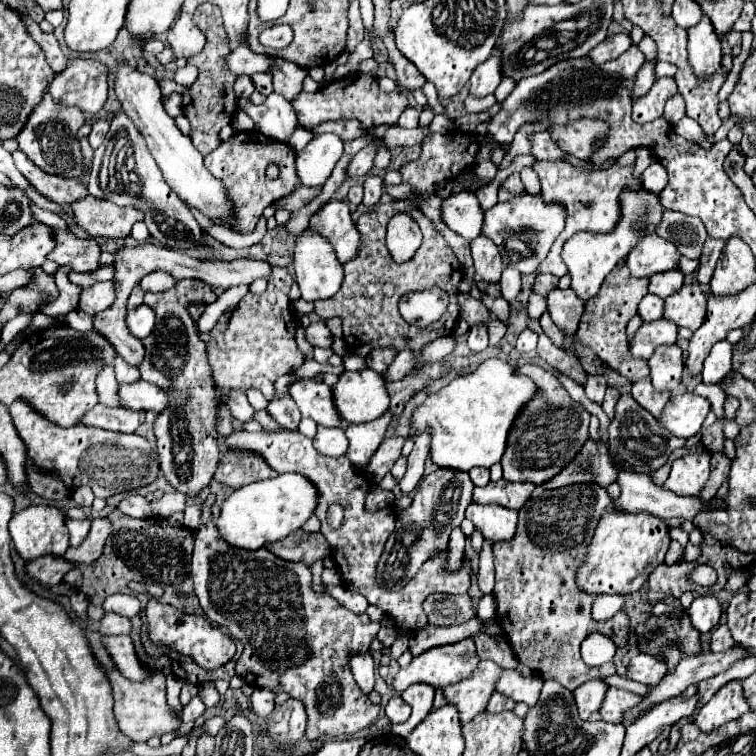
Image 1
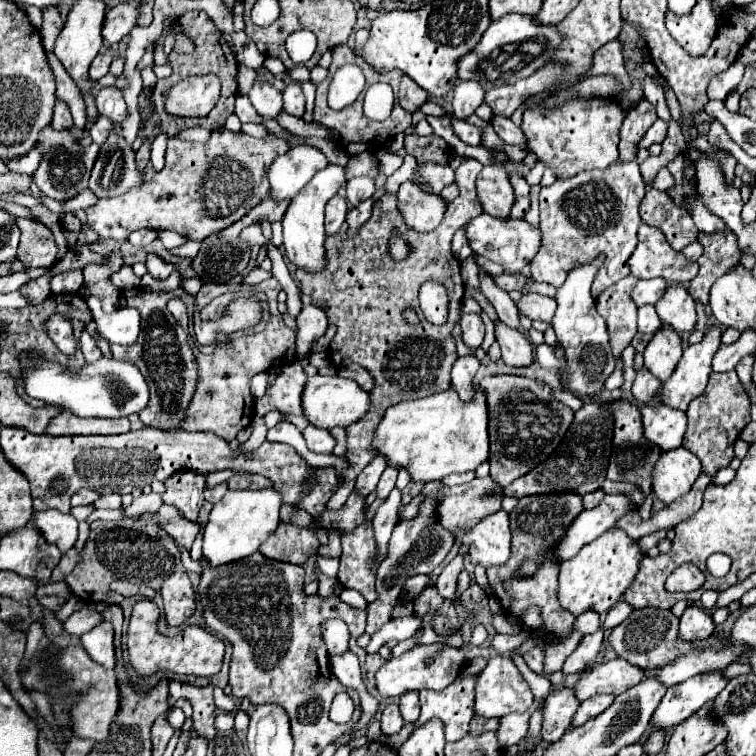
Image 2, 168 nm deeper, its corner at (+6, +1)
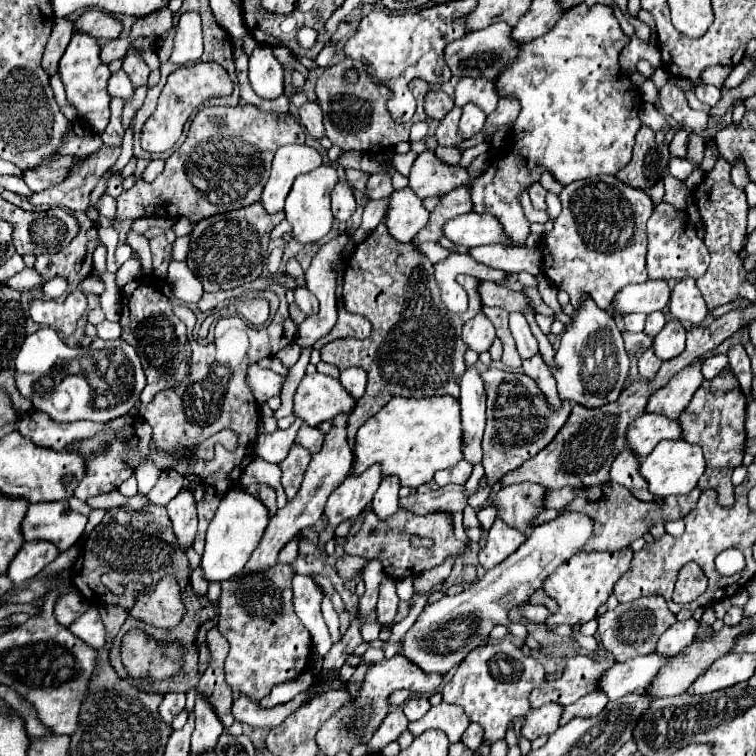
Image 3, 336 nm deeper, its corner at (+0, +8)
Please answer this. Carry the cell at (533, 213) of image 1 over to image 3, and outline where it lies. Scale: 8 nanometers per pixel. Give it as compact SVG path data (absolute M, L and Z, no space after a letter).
M465 213L449 219L443 225L443 237L453 245L477 247L489 243L505 243L505 233L495 217L477 217L477 213Z

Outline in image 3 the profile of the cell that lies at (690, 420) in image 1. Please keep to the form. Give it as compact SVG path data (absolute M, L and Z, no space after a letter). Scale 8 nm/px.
M645 413L629 425L625 431L625 441L639 461L643 461L659 441L677 439L677 435L681 435L681 425L677 425L677 421L669 421L667 417L655 413Z

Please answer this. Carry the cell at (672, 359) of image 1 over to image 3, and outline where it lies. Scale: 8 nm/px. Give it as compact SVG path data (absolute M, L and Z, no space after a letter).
M667 321L661 333L653 339L653 347L659 359L667 361L677 357L685 349L685 327L679 321Z

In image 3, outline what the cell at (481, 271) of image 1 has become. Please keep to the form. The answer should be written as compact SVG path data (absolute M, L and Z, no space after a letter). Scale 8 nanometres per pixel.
M511 313L509 315L509 329L513 333L513 339L517 343L517 351L523 359L531 359L535 353L539 353L537 339L533 337L525 317L521 313Z

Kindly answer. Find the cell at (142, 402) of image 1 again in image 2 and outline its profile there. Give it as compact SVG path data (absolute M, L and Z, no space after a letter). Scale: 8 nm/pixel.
M23 354L25 390L31 398L45 400L49 406L61 406L77 416L95 418L123 418L141 412L149 402L149 388L141 372L127 362L115 358L101 358L95 364L85 364L81 370L67 370L59 364L43 360L39 354Z

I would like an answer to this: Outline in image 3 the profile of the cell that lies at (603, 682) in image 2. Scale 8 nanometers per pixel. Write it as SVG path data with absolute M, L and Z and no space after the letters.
M575 655L567 661L563 673L555 681L547 681L533 689L529 695L531 707L541 707L545 703L559 703L559 705L569 705L577 699L581 699L587 691L595 691L597 677L613 665L613 659L589 659L585 655Z

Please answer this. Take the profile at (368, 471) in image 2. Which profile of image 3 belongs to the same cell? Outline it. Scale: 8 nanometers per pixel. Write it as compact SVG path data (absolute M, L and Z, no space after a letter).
M379 465L367 469L361 477L345 477L345 481L331 493L325 505L329 527L337 527L341 521L361 515L363 509L371 503L375 491L379 489L379 483Z

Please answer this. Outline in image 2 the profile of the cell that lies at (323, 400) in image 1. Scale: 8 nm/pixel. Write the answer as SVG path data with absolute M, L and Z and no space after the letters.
M291 362L283 368L283 374L277 376L277 380L267 388L265 396L255 400L255 412L259 416L267 414L269 410L279 410L295 416L303 416L303 388L305 388L307 376L303 372L303 366L299 362Z

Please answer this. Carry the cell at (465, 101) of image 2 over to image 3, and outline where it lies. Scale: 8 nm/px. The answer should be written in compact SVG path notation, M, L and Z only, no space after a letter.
M465 105L461 121L459 121L459 135L463 139L475 137L483 129L485 119L487 119L487 115L481 113L481 109L477 109L475 105Z

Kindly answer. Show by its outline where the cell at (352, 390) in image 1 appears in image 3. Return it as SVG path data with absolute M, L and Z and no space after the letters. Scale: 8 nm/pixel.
M321 373L305 375L293 397L293 415L303 419L309 427L331 421L337 413L349 413L355 401L341 387L337 379Z

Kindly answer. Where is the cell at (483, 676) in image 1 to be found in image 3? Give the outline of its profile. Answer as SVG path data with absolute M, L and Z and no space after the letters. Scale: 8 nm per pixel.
M445 703L431 707L423 719L409 723L409 731L413 733L413 737L429 729L439 729L447 735L449 743L457 743L467 727L469 727L469 719L465 717L465 713L461 713L457 705L445 705Z

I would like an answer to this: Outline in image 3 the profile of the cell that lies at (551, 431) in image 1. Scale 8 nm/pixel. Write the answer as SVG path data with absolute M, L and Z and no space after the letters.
M487 369L485 373L481 373L481 379L487 395L487 427L483 435L483 469L487 487L471 497L469 505L473 509L481 507L489 499L493 485L505 473L521 467L527 459L535 457L543 447L547 447L571 413L571 405L567 401L563 401L563 407L557 413L549 413L549 405L545 405L537 383L531 377L525 377L525 373Z

